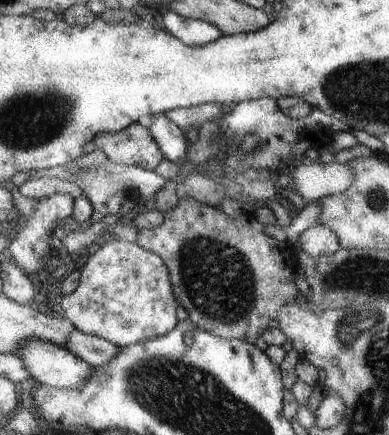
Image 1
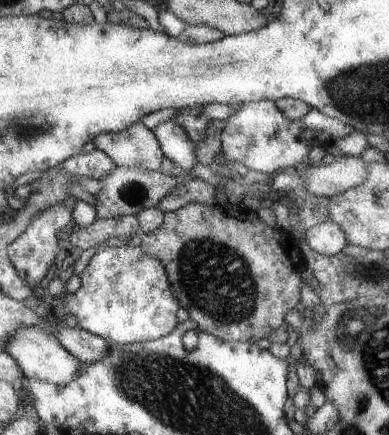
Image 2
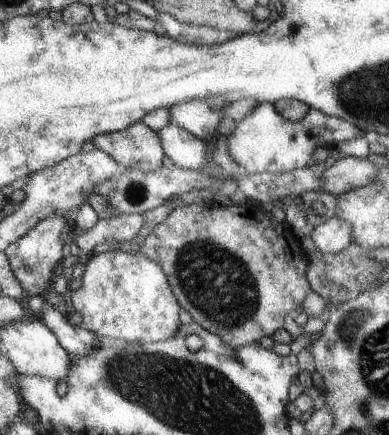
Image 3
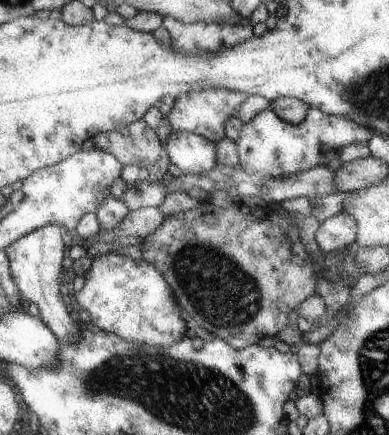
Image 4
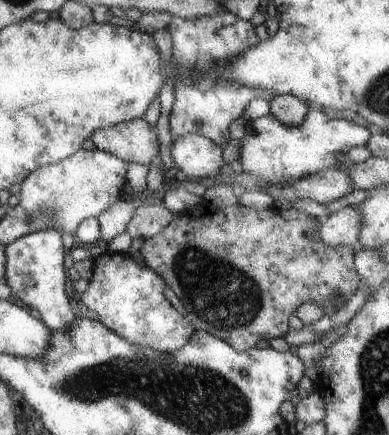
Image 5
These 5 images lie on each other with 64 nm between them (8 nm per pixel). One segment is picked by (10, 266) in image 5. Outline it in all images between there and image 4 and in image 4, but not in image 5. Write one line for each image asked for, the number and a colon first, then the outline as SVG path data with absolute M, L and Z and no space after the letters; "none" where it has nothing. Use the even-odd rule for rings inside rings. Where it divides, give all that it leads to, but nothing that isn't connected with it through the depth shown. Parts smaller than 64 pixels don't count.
4: M47 224L27 236L23 240L17 240L7 248L7 254L11 258L11 272L15 276L15 282L19 290L23 292L23 302L37 302L41 310L41 318L45 324L55 332L61 346L79 346L83 340L83 328L73 320L69 314L65 302L63 302L63 260L69 256L69 246L65 244L65 232L67 228L61 224Z

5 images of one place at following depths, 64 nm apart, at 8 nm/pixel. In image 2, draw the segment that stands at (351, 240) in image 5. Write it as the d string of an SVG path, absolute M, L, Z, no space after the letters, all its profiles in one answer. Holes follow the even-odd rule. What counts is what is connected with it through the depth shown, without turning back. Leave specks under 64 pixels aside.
M325 222L307 230L303 240L305 240L305 246L309 246L313 252L323 256L337 256L349 246L349 240L343 228L333 222Z

